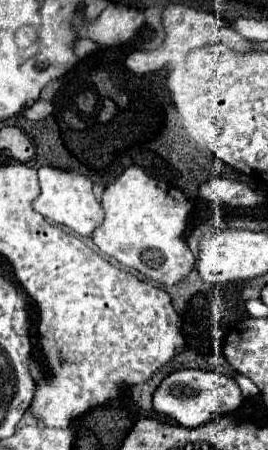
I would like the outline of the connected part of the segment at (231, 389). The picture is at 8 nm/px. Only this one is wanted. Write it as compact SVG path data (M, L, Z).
M178 370L166 376L152 396L152 408L160 414L170 416L180 426L198 428L222 414L234 412L244 402L244 396L236 380L214 372L214 370Z

